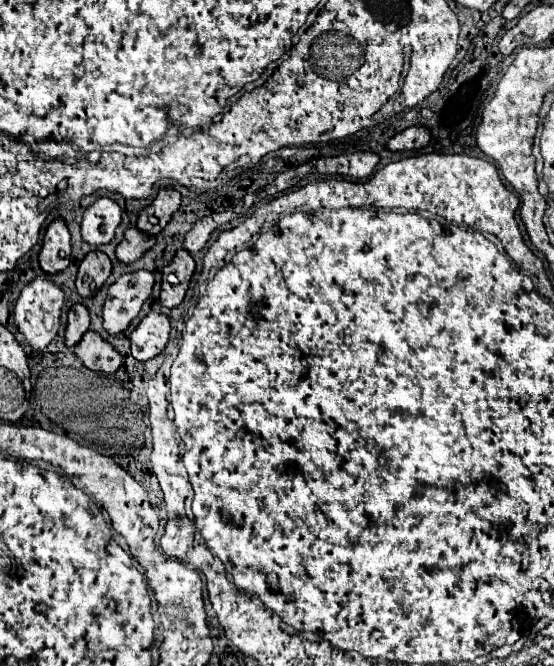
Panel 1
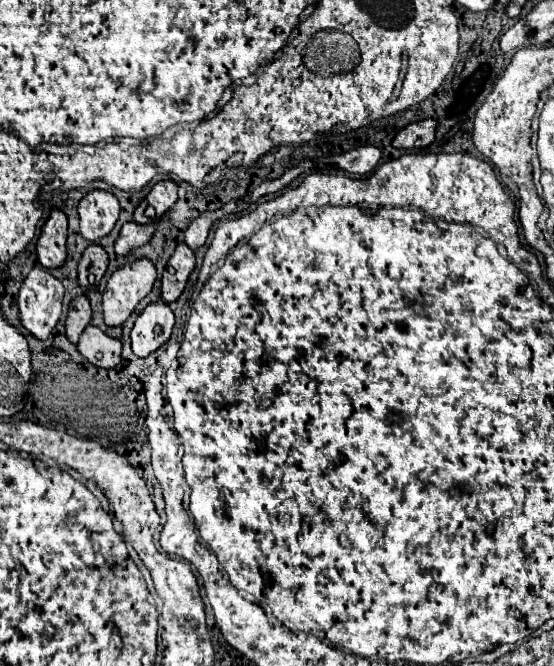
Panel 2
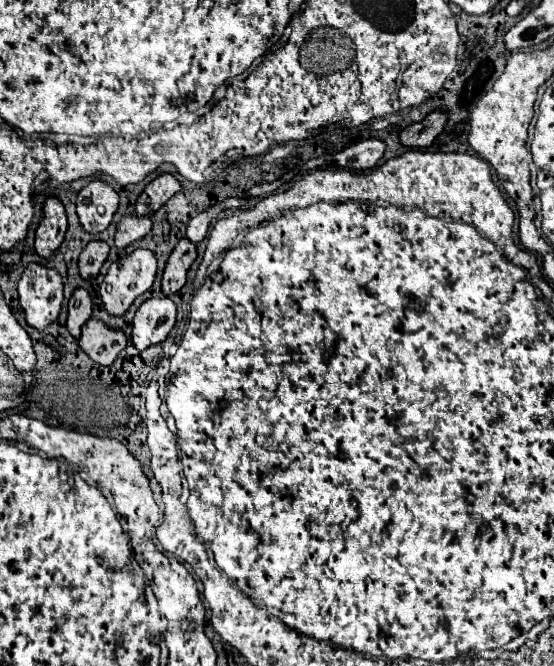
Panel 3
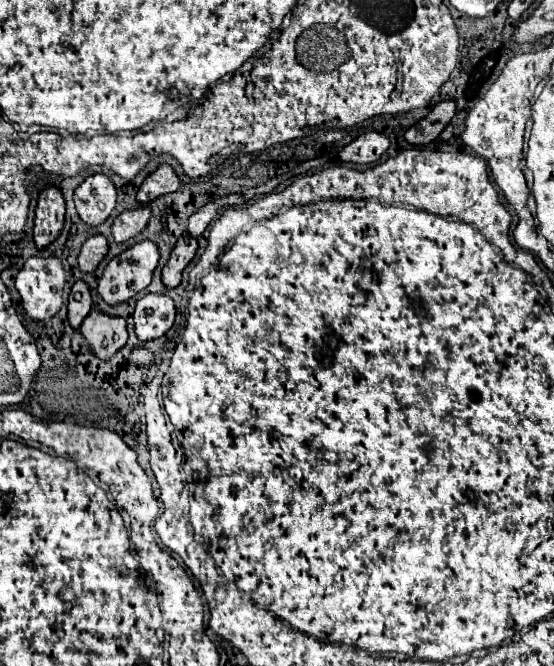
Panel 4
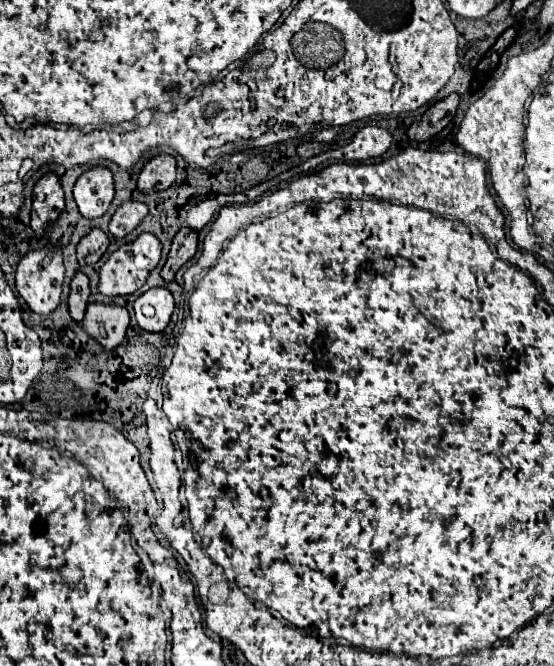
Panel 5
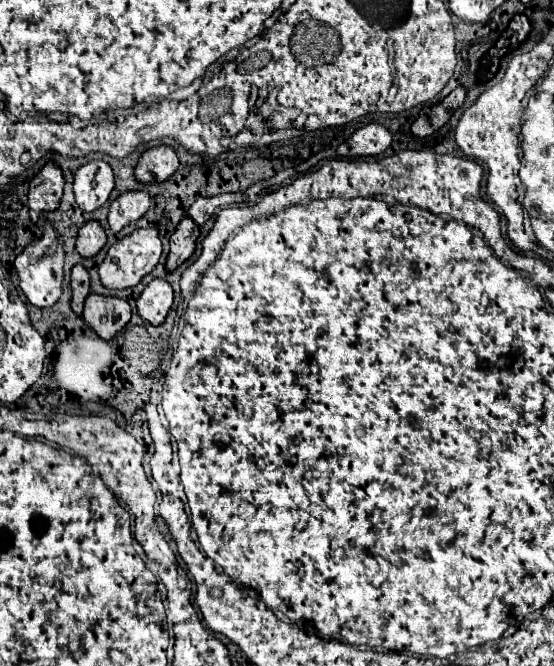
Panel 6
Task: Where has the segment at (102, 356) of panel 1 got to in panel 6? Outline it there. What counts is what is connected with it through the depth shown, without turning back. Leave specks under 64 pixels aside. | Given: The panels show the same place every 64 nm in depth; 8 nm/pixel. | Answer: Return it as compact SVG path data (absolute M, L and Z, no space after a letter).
M90 294L84 302L84 322L102 340L114 340L130 320L130 304L120 298Z

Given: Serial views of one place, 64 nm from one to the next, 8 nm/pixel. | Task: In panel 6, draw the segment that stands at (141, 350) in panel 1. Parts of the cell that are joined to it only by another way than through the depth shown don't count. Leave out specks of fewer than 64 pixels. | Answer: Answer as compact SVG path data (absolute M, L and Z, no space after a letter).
M152 280L136 300L138 316L152 326L164 324L172 308L172 288L166 280Z

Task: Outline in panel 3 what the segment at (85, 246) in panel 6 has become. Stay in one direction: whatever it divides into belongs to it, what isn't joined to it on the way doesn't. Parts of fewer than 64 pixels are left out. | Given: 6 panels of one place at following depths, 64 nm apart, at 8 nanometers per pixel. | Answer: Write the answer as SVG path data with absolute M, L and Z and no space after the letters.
M100 240L88 242L88 246L82 250L80 262L78 262L80 276L84 280L96 278L100 274L102 264L106 262L106 258L108 258L108 244L106 242L100 242Z

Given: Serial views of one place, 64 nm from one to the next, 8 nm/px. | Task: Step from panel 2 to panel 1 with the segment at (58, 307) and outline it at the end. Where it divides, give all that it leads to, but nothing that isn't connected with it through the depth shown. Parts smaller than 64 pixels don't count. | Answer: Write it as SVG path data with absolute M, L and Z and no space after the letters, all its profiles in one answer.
M46 276L36 278L34 282L30 282L22 290L22 294L18 298L18 304L14 308L12 320L14 320L16 330L26 338L26 342L34 348L34 352L46 352L48 344L54 340L54 336L60 328L60 310L62 310L62 306L64 306L62 290L52 280L48 280Z

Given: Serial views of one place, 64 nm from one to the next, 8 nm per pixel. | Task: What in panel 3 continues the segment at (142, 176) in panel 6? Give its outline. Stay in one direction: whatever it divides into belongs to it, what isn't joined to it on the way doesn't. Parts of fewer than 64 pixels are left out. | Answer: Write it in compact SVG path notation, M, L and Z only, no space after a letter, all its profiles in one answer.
M162 174L154 182L146 186L136 202L136 216L152 216L158 208L162 208L176 192L180 190L180 182L172 174Z

